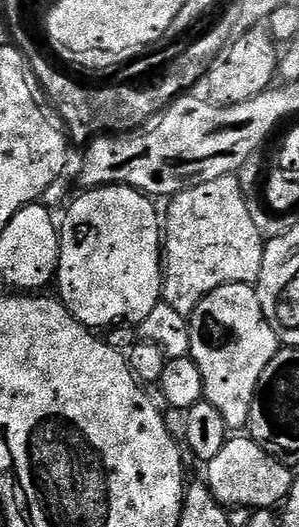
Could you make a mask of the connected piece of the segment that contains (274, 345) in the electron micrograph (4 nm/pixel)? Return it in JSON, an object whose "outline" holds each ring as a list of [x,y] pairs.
{"outline":[[[240,282],[239,284],[227,284],[219,287],[215,292],[211,292],[205,299],[195,308],[195,312],[188,315],[190,328],[190,350],[188,357],[192,358],[193,363],[199,368],[199,376],[203,376],[203,388],[205,389],[204,401],[215,404],[215,409],[223,415],[223,420],[229,425],[230,431],[241,432],[248,427],[249,417],[251,416],[251,404],[255,400],[255,388],[259,384],[259,376],[263,376],[263,368],[267,368],[267,364],[271,364],[271,356],[275,356],[279,349],[277,341],[277,333],[271,328],[271,324],[267,324],[267,320],[263,316],[263,308],[259,304],[259,296],[256,289],[252,285]]]}

